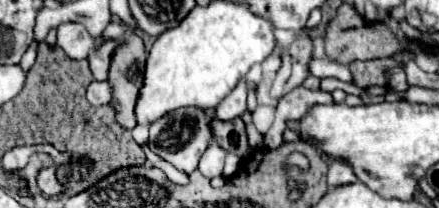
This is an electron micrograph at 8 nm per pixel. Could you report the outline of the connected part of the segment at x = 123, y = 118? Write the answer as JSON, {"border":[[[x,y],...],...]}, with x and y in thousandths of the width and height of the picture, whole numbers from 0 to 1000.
{"border":[[[294,159],[285,178],[285,216],[276,216],[267,255],[257,255],[244,389],[257,409],[253,505],[267,543],[267,582],[285,620],[303,620],[312,601],[308,486],[326,409],[330,284],[335,284],[330,216],[321,178],[312,178],[308,159]]]}

